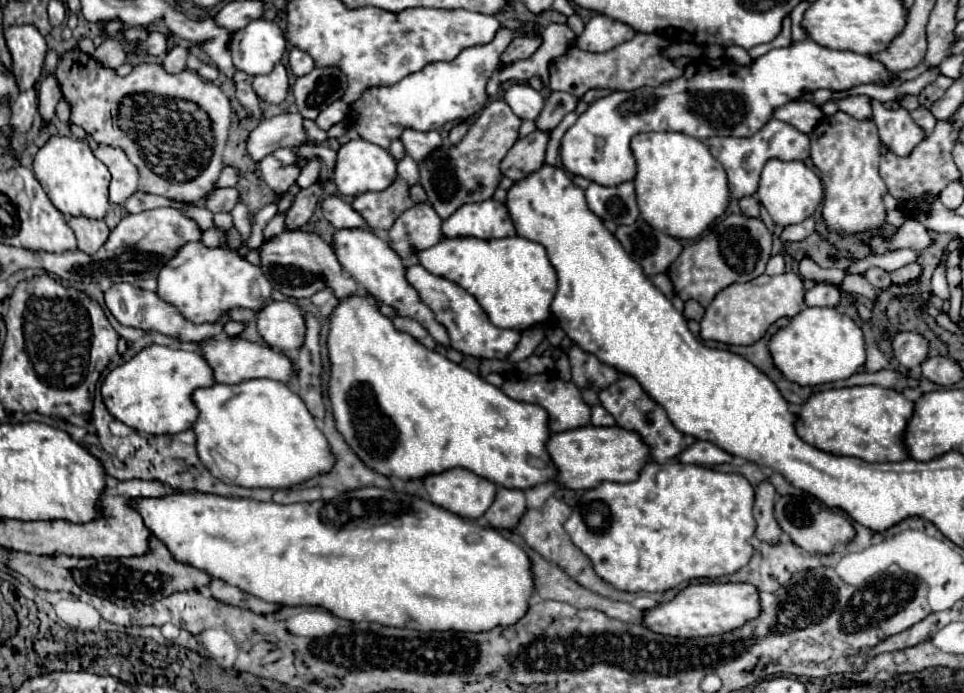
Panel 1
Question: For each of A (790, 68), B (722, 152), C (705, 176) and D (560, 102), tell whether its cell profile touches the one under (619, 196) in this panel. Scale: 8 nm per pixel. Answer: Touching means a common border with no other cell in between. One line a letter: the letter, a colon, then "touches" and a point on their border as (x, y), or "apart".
A: touches (612, 185)
B: apart
C: touches (636, 198)
D: apart

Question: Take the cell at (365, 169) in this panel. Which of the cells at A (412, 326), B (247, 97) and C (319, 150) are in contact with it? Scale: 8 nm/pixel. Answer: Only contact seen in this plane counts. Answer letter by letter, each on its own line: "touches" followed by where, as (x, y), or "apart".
A: apart
B: apart
C: touches (335, 161)

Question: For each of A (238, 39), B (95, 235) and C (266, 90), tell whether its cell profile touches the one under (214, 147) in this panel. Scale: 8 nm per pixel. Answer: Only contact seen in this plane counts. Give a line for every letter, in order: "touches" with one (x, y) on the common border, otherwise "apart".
A: apart
B: apart
C: apart

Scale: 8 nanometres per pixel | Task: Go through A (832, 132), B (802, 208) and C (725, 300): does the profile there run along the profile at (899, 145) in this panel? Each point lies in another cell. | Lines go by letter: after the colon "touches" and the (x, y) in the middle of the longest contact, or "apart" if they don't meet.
A: touches (878, 134)
B: apart
C: apart

